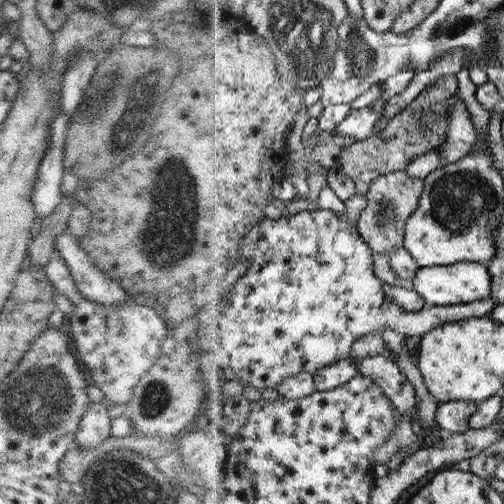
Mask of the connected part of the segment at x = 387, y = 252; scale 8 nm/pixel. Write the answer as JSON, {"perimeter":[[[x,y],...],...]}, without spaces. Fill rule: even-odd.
{"perimeter":[[[408,170],[381,176],[372,183],[370,192],[366,195],[368,208],[360,214],[357,227],[376,253],[389,257],[392,256],[392,250],[405,247],[406,225],[410,217],[420,208],[424,191],[425,179],[410,176]]]}

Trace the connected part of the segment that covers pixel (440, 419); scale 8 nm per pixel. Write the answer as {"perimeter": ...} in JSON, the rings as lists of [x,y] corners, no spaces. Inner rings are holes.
{"perimeter":[[[457,400],[441,403],[436,412],[436,420],[442,428],[443,433],[451,435],[464,431],[469,416],[474,414],[478,403],[469,400]]]}

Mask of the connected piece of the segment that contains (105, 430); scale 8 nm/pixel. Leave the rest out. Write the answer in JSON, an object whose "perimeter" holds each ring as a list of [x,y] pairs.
{"perimeter":[[[91,402],[80,419],[74,445],[92,449],[100,447],[111,436],[108,408],[103,403]]]}

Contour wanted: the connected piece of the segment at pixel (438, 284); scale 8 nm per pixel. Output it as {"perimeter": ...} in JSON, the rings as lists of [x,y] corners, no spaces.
{"perimeter":[[[467,261],[449,266],[419,268],[414,286],[427,300],[428,306],[452,306],[474,303],[491,296],[492,278],[486,264]]]}

